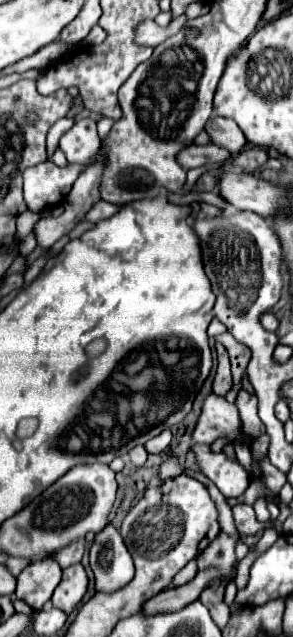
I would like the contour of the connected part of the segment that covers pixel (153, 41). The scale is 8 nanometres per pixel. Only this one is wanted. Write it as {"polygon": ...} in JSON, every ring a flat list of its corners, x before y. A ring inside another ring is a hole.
{"polygon":[[178,17,176,21,172,21,168,27,158,27,152,19,146,19,142,21,138,27,136,27,136,45,148,45,148,47,158,47,162,41,166,41,168,37,176,35,186,23,186,17]]}

